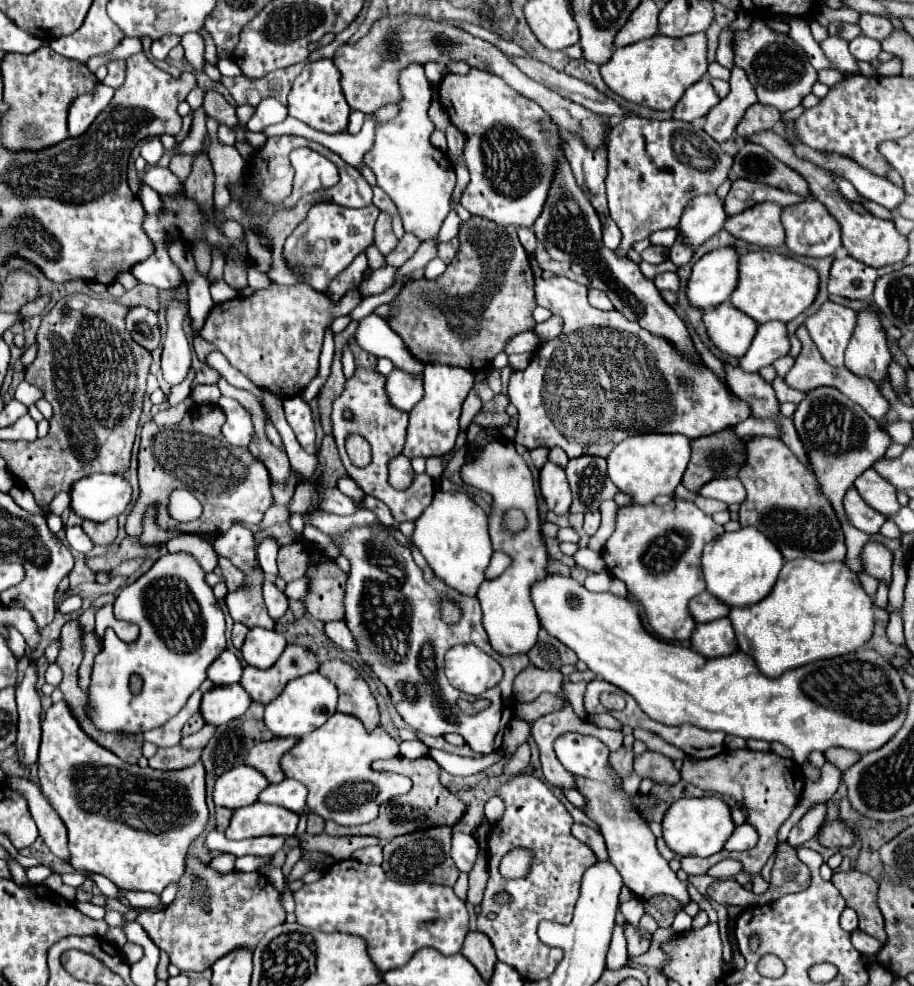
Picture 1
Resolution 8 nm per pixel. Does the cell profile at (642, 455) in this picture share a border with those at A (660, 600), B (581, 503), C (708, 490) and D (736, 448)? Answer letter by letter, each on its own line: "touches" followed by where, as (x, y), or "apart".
A: touches (643, 504)
B: touches (610, 478)
C: apart
D: touches (688, 461)

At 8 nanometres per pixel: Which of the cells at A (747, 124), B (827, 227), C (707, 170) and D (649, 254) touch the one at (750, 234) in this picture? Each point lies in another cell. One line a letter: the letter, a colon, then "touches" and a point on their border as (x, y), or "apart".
A: apart
B: touches (783, 225)
C: apart
D: apart

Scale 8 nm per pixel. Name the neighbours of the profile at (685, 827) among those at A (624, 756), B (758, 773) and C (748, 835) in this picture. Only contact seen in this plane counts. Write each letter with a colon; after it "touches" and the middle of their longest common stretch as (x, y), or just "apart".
A: apart
B: touches (700, 856)
C: touches (728, 838)

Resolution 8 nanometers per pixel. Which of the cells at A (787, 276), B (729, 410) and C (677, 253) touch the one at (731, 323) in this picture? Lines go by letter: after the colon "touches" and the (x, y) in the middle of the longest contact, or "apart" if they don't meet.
A: touches (743, 312)
B: apart
C: apart

